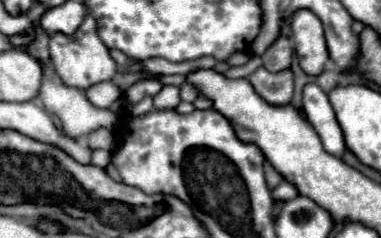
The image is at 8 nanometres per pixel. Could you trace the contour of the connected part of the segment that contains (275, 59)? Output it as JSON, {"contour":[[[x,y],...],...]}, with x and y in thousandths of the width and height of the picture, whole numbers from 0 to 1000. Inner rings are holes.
{"contour":[[[735,151],[688,227],[688,252],[693,252],[693,286],[709,294],[709,303],[735,303],[735,294],[761,286],[761,261],[766,261],[766,193],[761,193],[761,168],[745,160],[745,151]]]}

